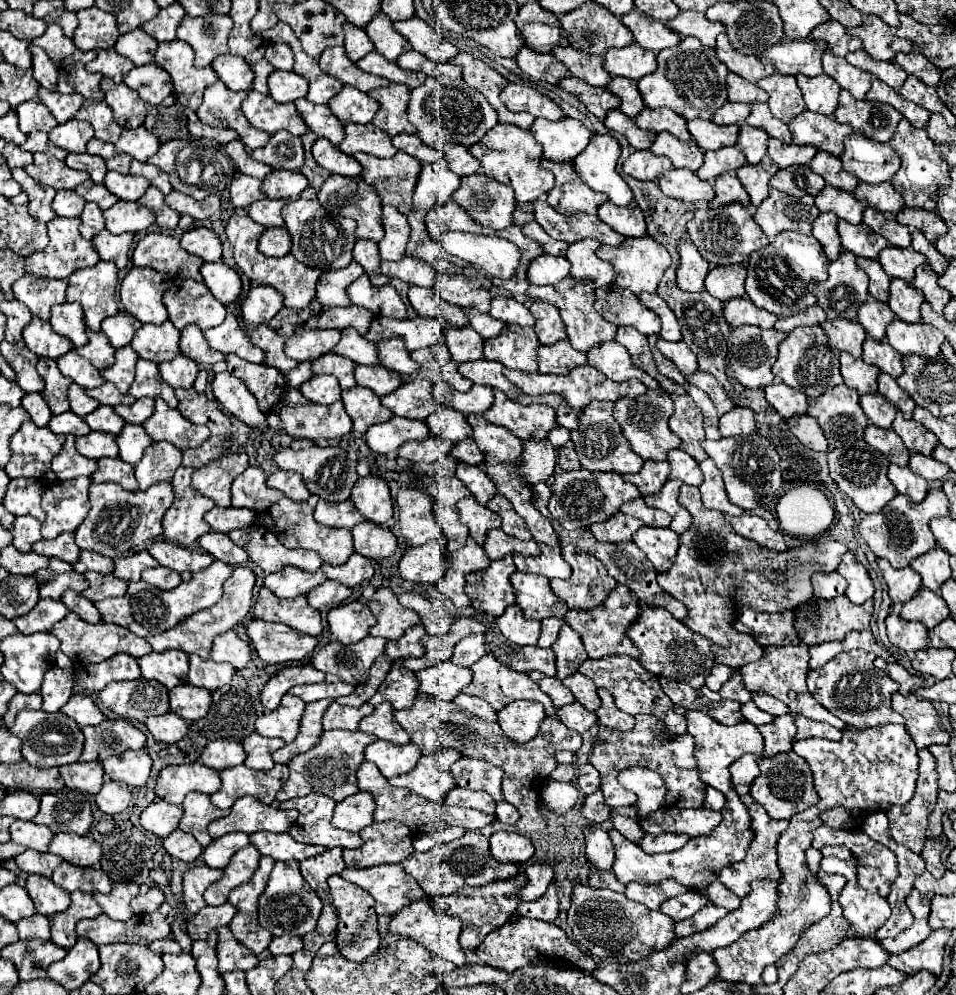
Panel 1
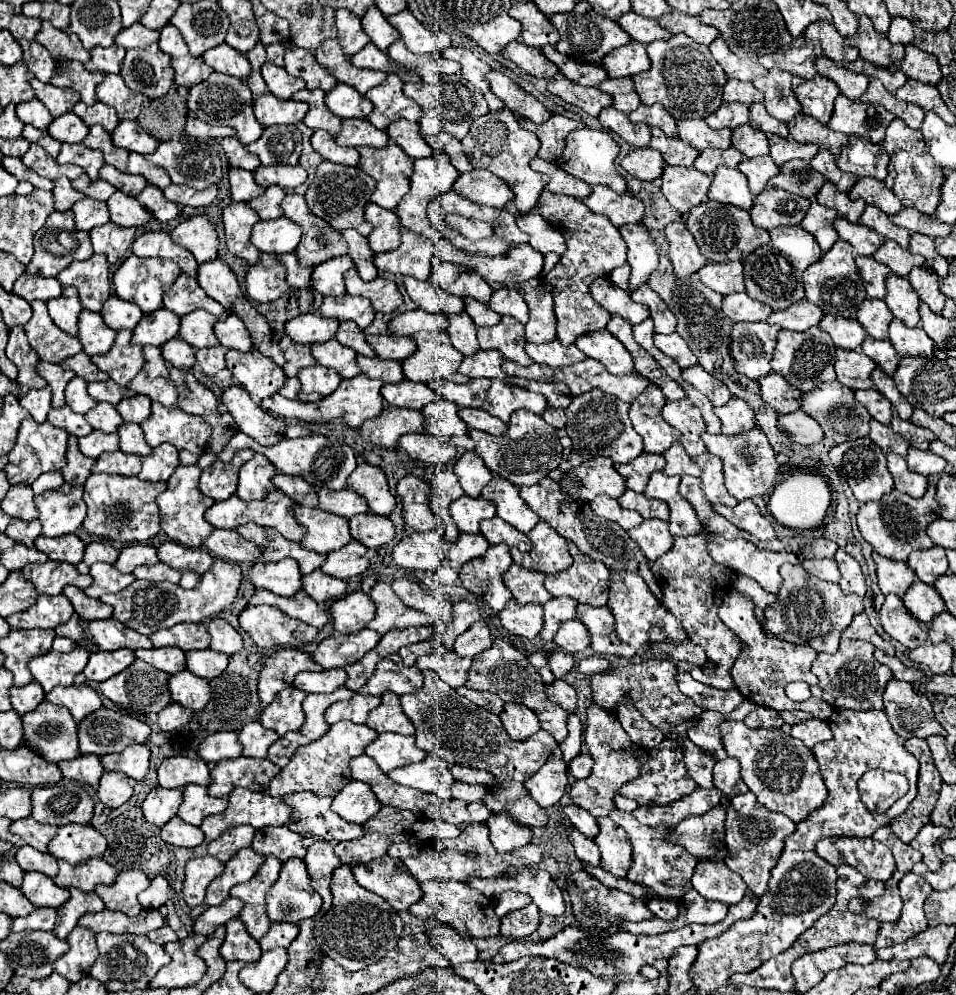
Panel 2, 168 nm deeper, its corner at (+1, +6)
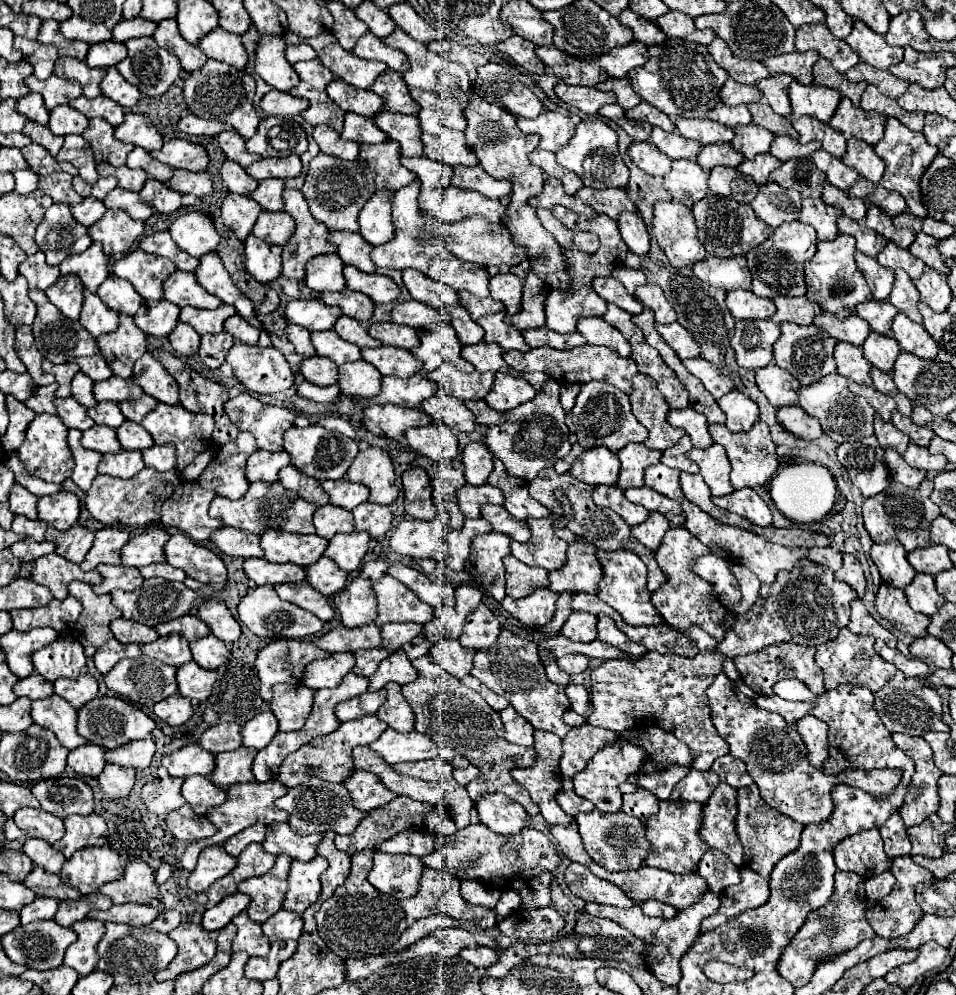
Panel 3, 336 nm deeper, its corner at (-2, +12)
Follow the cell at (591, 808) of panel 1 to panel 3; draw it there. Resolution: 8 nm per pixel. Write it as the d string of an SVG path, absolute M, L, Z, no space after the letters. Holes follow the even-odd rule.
M618 740L616 744L606 746L604 750L600 750L600 752L588 762L588 766L572 778L572 782L574 782L574 792L576 792L578 796L590 800L590 802L592 802L598 810L602 810L602 812L618 812L620 806L622 806L622 792L620 792L618 784L626 782L626 778L628 778L630 774L634 774L634 772L642 766L642 760L644 760L644 752L640 752L640 748Z

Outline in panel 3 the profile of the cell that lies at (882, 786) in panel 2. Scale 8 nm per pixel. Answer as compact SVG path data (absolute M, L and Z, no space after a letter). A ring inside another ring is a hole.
M724 672L716 676L706 694L712 708L712 722L718 734L730 744L730 754L746 764L748 774L760 788L762 800L770 808L782 812L784 816L804 826L822 824L830 818L834 810L832 788L836 784L846 784L860 788L864 792L872 792L876 796L886 796L892 790L892 786L900 782L898 772L870 772L846 768L838 776L828 776L822 770L814 768L806 760L806 748L796 728L790 726L780 714L762 710L754 702L750 702L750 698L744 696L738 690L738 686L732 680L728 680L728 676L724 676Z

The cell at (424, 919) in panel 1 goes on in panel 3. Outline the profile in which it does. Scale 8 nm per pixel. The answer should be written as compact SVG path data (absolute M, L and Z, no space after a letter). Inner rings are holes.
M472 946L472 948L464 948L460 952L460 956L468 962L472 962L476 968L488 968L492 964L498 962L498 952L492 950L492 948L486 948L486 946Z

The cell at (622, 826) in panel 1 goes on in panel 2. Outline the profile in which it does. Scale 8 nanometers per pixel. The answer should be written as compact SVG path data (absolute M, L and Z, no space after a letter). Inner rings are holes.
M619 810L609 812L609 818L627 832L627 836L633 844L633 866L627 874L627 880L643 884L653 896L661 896L661 898L681 898L683 894L687 894L693 888L691 876L695 872L697 858L691 856L683 846L663 842L663 836L669 832L669 826L663 826L663 828L643 826L635 820L633 814L625 814Z

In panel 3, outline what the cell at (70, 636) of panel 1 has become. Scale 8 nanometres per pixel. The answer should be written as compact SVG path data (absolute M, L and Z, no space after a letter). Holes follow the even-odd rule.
M118 618L110 624L110 630L114 632L114 638L120 642L136 642L136 644L144 644L144 642L152 642L158 640L158 632L154 628L148 628L140 622L134 620L126 620L126 618Z

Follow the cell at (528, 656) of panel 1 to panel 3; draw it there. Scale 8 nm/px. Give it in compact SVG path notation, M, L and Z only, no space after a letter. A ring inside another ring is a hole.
M568 654L568 656L560 658L560 668L564 672L568 672L570 676L584 672L588 666L590 666L590 658L582 656L582 654Z

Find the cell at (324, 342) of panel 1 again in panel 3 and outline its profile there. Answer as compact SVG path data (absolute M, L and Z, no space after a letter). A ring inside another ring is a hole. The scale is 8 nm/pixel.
M292 300L286 306L288 322L304 326L310 332L330 330L340 314L340 308L328 306L322 300Z

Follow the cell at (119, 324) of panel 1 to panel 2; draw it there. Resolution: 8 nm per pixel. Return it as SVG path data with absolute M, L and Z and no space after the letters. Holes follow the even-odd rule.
M111 296L105 302L101 316L103 316L105 324L113 330L133 330L139 324L143 312L139 306L133 306L117 296Z

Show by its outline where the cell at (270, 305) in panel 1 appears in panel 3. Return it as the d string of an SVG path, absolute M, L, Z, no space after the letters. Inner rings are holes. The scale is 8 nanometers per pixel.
M248 236L244 240L246 246L246 270L262 284L268 284L272 280L276 280L280 276L280 268L282 268L282 246L276 244L266 244L264 240L256 238L256 236Z

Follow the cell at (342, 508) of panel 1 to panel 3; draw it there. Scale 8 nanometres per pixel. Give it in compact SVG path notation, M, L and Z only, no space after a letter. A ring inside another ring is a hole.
M324 480L322 488L328 492L330 502L334 506L342 506L346 510L356 508L362 502L368 502L370 490L364 484L354 484L348 480Z

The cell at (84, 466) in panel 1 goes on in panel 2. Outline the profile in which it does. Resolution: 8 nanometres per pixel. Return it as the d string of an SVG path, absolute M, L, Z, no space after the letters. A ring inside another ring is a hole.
M69 436L69 446L67 446L67 464L65 468L61 468L61 474L65 478L65 482L73 482L73 484L85 484L87 476L91 474L95 460L81 454L81 450L77 448L77 438Z

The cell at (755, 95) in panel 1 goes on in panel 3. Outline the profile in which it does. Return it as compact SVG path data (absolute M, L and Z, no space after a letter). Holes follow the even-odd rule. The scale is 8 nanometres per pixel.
M728 78L720 90L720 100L726 106L738 106L738 104L754 104L760 102L762 92L756 86L744 86L740 82L734 82L732 78Z

